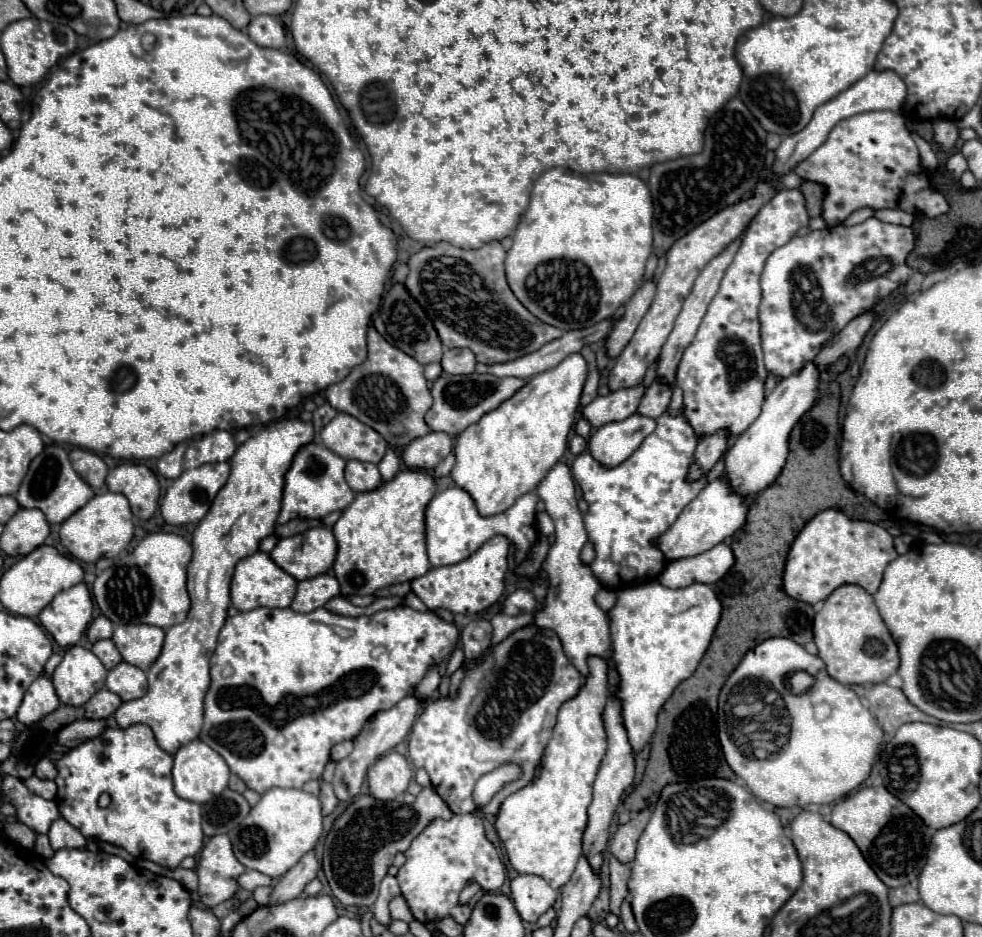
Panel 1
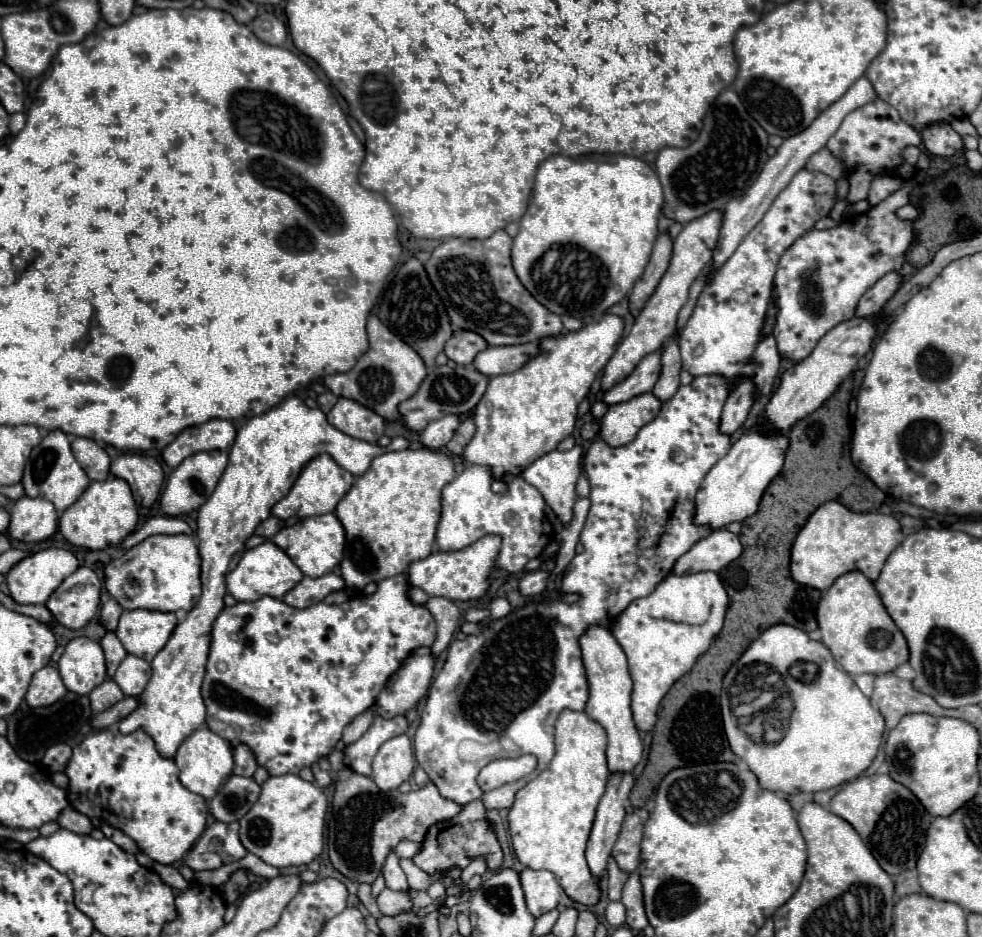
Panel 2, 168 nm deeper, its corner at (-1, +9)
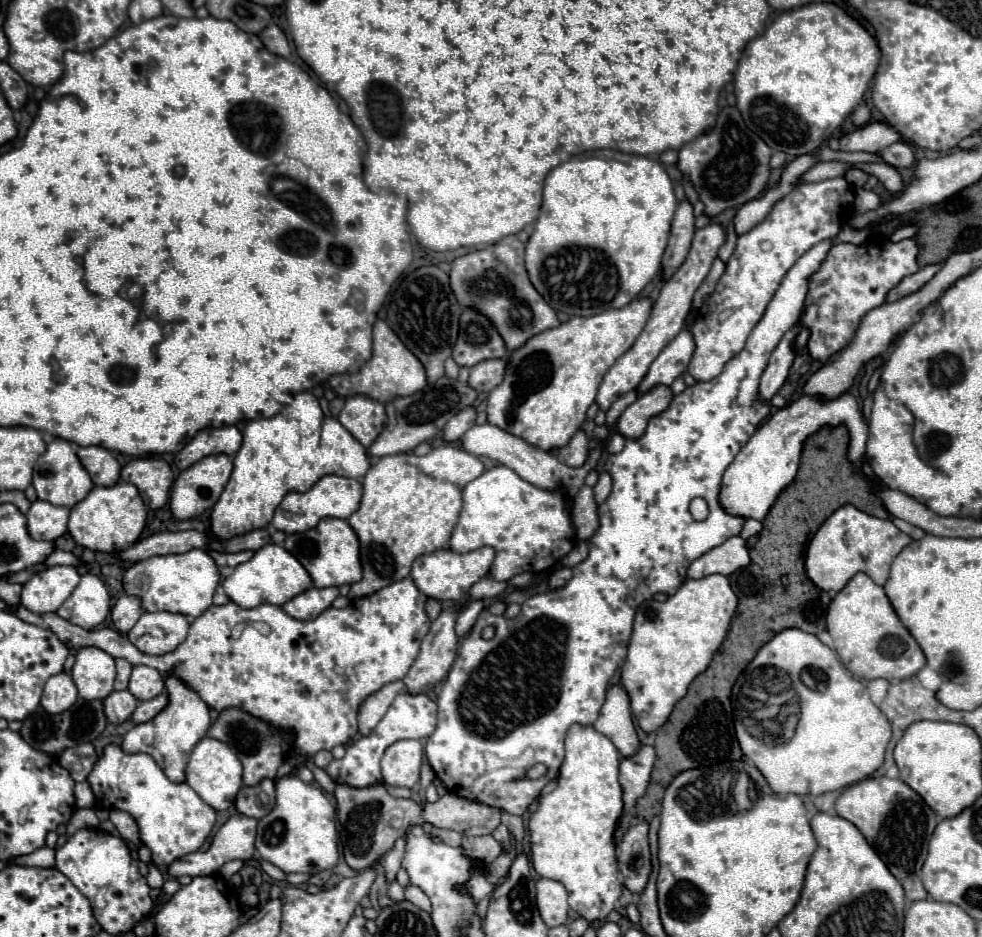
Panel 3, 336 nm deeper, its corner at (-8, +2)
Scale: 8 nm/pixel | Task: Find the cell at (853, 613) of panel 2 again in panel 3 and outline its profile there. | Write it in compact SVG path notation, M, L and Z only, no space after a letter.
M856 573L846 583L846 587L832 599L826 623L828 623L828 633L834 639L834 649L840 655L842 663L858 679L868 681L866 687L876 705L880 705L882 699L886 697L888 681L914 677L926 665L926 657L920 645L900 623L884 589L876 585L866 573Z

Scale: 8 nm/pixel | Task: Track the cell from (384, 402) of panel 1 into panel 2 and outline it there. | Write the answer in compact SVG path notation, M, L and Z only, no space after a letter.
M375 314L367 320L367 334L369 334L369 350L357 360L355 368L345 374L333 374L325 376L327 388L335 396L347 396L351 400L359 400L359 404L371 408L373 412L379 412L385 420L395 420L395 408L399 402L407 400L407 396L413 396L427 376L427 368L421 360L421 356L403 340L399 340Z

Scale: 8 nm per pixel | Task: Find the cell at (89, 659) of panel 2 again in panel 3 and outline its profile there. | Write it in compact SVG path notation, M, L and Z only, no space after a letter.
M82 647L72 667L72 679L82 699L104 699L114 689L114 657L96 647Z

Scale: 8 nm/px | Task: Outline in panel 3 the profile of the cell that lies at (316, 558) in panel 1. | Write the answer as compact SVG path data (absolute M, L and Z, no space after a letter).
M322 519L314 529L288 535L284 549L290 551L310 573L314 587L340 587L344 583L356 583L362 579L358 537L344 519Z

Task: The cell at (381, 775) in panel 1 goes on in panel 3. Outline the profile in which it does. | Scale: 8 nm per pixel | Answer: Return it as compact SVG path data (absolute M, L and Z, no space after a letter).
M416 739L390 745L382 757L382 783L390 787L414 787L420 779L424 749Z

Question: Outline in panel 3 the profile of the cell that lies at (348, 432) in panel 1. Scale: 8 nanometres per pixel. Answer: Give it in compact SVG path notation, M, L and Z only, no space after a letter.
M364 395L348 397L344 409L338 415L338 421L350 431L364 447L370 447L374 439L380 435L384 421L386 421L386 411L384 405L378 401L372 401Z

